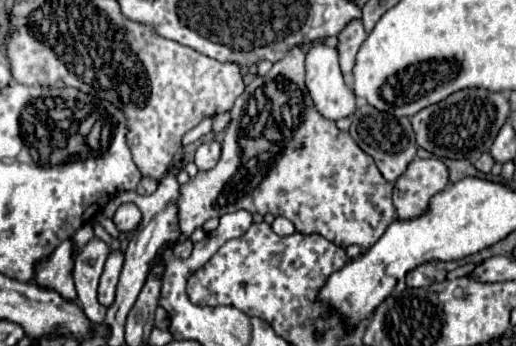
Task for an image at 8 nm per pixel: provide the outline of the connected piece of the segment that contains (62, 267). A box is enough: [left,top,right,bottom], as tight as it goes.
[34,241,78,299]

